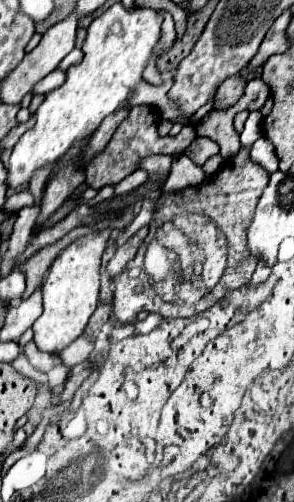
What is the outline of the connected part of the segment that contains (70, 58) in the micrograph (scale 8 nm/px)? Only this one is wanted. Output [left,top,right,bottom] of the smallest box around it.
[57,49,83,71]

